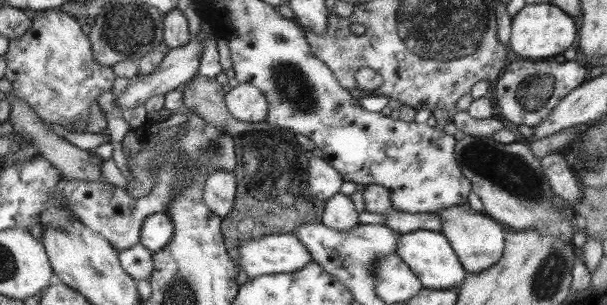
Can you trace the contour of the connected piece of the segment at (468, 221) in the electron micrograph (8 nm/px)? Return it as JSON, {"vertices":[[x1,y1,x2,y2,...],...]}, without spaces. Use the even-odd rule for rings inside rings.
{"vertices":[[461,204,441,209,437,214,441,223,439,231,448,238,448,242,465,268,466,274,478,273,500,259,506,232,501,224,483,213,466,211]]}

